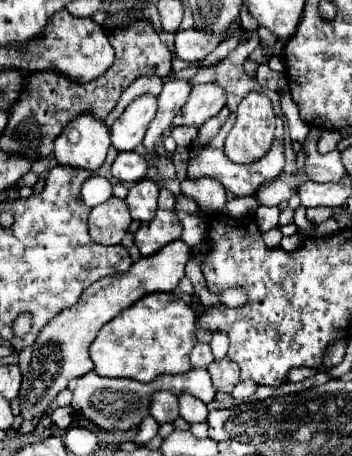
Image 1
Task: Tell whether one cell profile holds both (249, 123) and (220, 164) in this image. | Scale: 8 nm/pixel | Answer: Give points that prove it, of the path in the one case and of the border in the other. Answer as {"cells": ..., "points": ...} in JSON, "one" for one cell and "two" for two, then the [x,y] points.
{"cells":"two","points":[[235,113],[236,123],[234,123],[232,131],[228,133],[228,137],[225,140],[226,155],[234,163],[239,164],[250,164],[257,161]]}

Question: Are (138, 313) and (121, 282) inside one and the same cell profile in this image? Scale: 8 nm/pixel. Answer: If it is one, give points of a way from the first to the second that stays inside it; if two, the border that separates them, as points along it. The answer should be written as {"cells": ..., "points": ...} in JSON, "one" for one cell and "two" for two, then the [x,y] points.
{"cells":"two","points":[[93,343],[100,329],[108,321],[115,319],[120,313],[124,312],[124,309],[133,305],[144,295],[157,292],[176,292]]}

